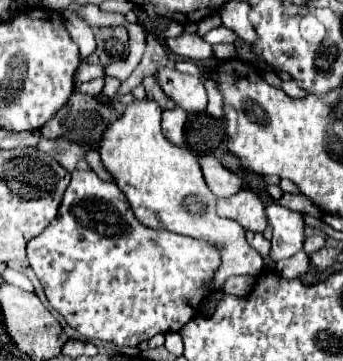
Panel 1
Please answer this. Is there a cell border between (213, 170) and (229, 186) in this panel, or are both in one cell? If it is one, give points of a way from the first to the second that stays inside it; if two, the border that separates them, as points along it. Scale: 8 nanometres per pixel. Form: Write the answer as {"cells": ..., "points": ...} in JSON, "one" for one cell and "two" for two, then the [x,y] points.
{"cells":"one","points":[[222,180]]}

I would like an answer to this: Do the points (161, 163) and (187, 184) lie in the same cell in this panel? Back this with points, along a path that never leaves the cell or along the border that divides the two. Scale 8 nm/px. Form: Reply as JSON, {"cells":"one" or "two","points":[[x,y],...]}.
{"cells":"one","points":[[172,178]]}

